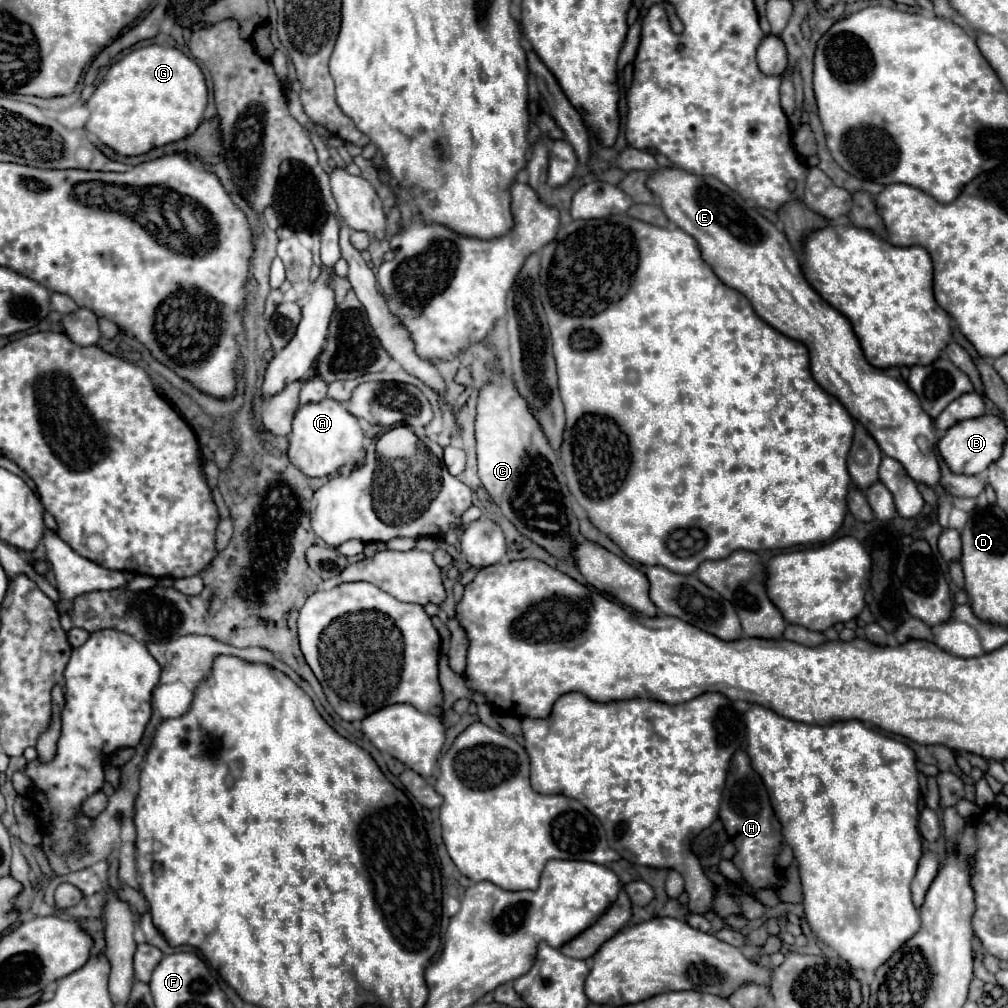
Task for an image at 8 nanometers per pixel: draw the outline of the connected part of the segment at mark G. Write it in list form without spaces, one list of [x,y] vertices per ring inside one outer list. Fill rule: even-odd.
[[[151,44],[129,52],[107,70],[103,82],[95,88],[93,96],[87,102],[91,116],[85,124],[85,130],[121,156],[139,156],[153,148],[183,140],[193,134],[203,120],[205,106],[207,86],[201,68],[177,48]]]

